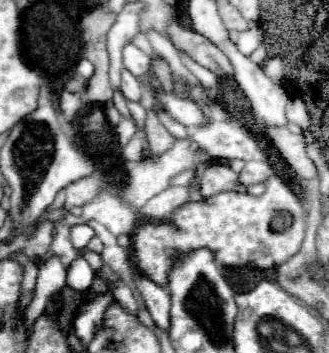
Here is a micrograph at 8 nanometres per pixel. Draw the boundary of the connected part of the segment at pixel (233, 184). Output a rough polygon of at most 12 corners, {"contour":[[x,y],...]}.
{"contour":[[208,163],[200,193],[246,191],[226,163]]}

